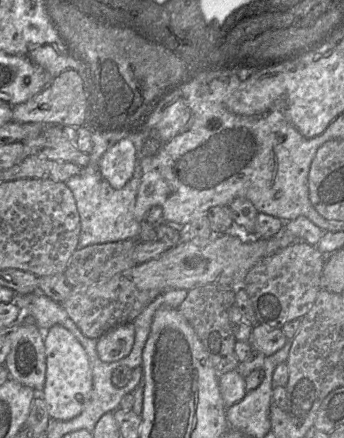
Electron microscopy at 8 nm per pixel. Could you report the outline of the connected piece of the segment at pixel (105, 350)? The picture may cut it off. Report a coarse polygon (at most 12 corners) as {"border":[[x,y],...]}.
{"border":[[133,323],[117,326],[97,340],[101,361],[128,356]]}

